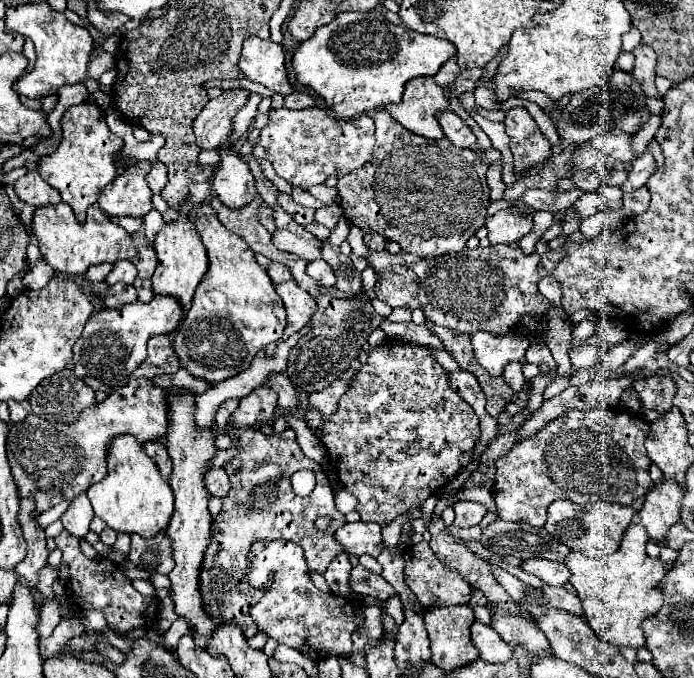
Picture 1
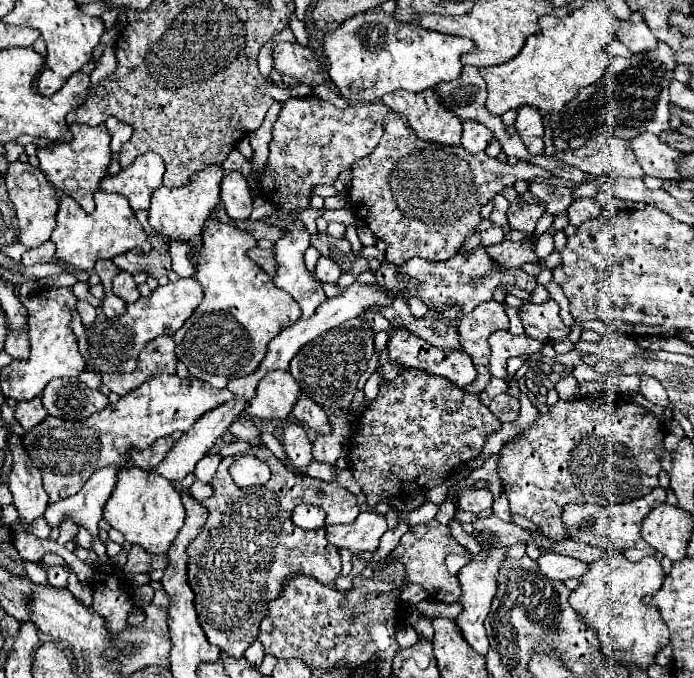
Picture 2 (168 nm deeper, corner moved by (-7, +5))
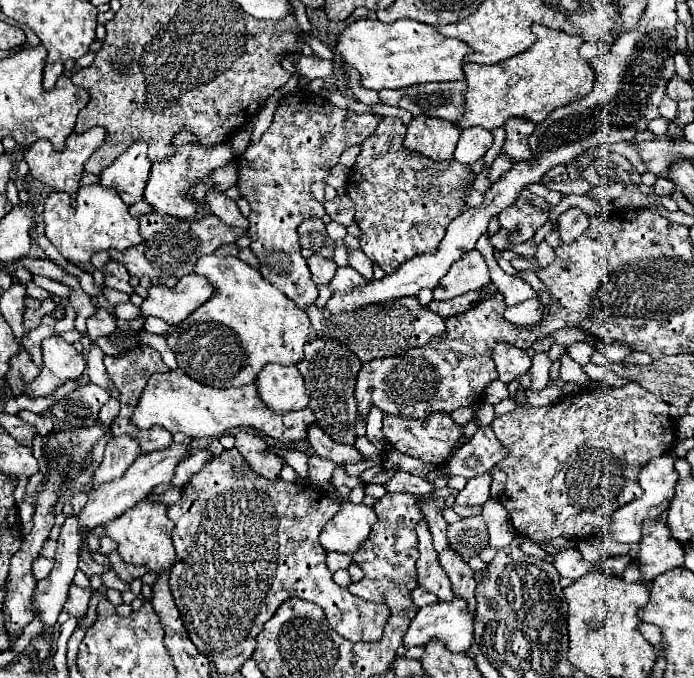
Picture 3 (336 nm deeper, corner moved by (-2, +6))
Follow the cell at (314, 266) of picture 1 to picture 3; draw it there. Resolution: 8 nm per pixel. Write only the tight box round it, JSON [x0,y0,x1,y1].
[307,255,337,285]

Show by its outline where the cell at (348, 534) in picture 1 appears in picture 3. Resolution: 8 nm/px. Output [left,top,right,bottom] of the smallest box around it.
[321,501,377,555]

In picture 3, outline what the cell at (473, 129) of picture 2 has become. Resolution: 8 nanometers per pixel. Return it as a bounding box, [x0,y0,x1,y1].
[455,127,493,165]

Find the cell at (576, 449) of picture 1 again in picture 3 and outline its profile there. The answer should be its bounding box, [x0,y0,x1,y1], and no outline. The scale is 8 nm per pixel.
[491,383,675,543]

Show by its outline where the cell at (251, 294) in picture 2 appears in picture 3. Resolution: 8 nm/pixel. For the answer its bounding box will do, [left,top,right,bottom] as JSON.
[167,255,311,389]

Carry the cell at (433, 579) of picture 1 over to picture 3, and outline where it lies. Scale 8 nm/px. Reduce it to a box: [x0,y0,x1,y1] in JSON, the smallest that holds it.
[415,519,453,601]

